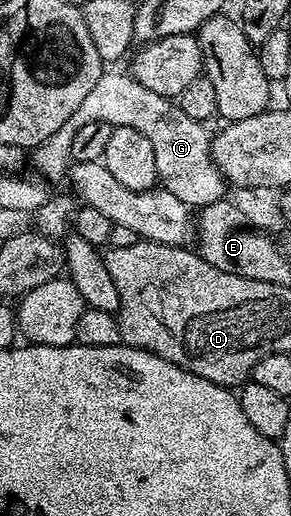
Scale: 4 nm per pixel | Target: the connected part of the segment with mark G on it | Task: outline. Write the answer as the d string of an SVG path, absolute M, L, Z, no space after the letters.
M104 72L100 80L96 80L92 92L84 96L84 104L76 121L66 122L60 132L48 136L44 144L36 147L32 162L38 165L39 172L50 178L58 178L61 174L63 177L67 173L72 152L72 136L76 136L79 126L92 124L92 120L104 120L113 126L127 126L136 128L136 132L144 132L156 152L156 170L161 187L172 192L172 196L176 196L186 206L201 208L225 197L226 181L211 160L211 135L206 134L207 127L192 120L192 116L184 116L177 101L144 88L144 84L137 82L128 72Z

